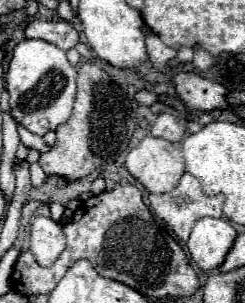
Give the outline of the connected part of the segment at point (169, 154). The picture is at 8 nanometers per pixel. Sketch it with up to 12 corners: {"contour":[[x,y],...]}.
{"contour":[[144,136],[126,170],[154,194],[186,172],[182,150]]}

